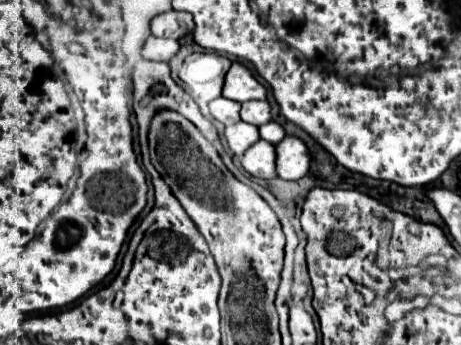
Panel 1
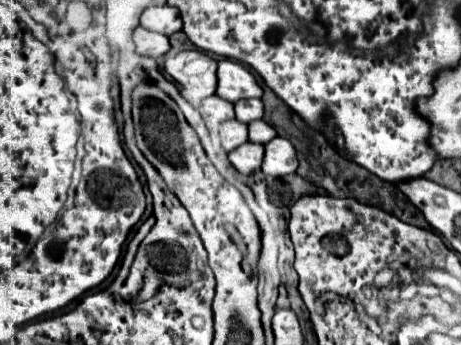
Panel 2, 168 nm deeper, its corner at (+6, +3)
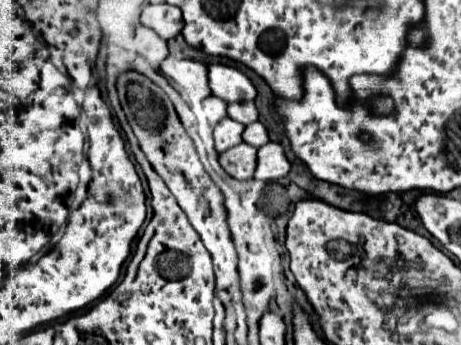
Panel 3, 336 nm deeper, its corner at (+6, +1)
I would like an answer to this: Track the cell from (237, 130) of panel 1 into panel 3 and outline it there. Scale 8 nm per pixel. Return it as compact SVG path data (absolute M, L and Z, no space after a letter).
M224 118L214 126L214 144L216 152L224 152L236 144L242 142L242 130L244 126L240 122L234 122L232 118Z

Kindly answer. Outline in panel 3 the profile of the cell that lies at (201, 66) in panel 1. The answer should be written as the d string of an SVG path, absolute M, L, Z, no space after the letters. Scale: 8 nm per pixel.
M168 58L160 64L160 72L176 84L176 90L188 106L200 106L202 100L212 94L202 62Z

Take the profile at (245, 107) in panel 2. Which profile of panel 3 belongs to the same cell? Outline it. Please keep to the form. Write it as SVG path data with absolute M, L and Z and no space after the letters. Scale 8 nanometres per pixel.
M234 102L234 104L228 104L228 116L244 126L252 124L258 120L258 110L254 106L254 102Z

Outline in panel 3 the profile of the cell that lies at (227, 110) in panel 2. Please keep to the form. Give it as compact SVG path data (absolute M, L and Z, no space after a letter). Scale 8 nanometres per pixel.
M208 96L206 100L204 100L204 112L206 112L206 116L208 116L208 122L214 126L216 122L220 122L222 118L226 118L228 114L226 114L226 102L224 100L220 100L220 98L216 98L216 96Z

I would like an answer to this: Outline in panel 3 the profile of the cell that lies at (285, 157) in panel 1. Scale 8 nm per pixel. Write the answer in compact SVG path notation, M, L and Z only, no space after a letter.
M268 142L258 148L258 166L254 172L256 180L278 180L290 172L290 162L284 156L284 148L278 142Z

